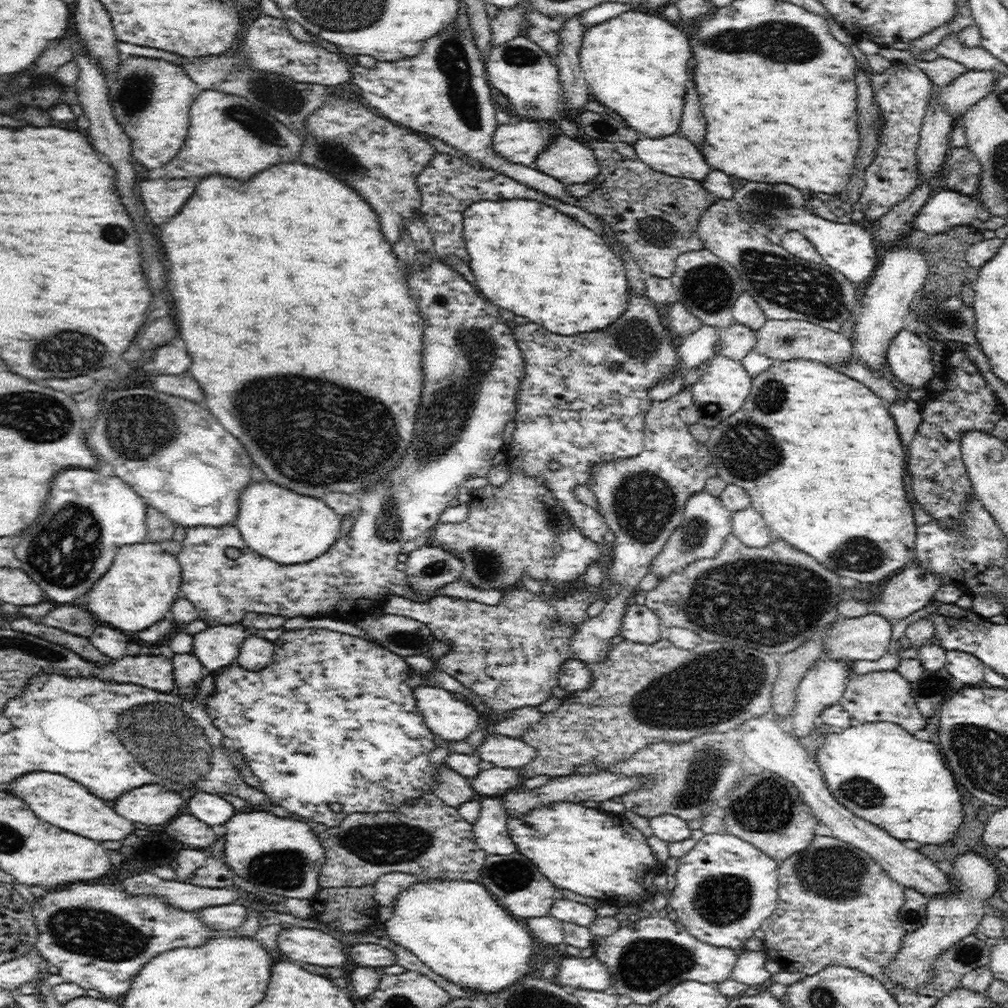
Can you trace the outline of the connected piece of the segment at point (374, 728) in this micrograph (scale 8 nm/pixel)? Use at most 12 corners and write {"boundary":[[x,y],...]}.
{"boundary":[[320,628],[214,673],[270,805],[338,826],[430,793],[404,657]]}

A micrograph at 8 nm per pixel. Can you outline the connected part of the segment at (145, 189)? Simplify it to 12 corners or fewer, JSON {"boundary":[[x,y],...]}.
{"boundary":[[143,180],[142,202],[154,224],[172,220],[198,180]]}

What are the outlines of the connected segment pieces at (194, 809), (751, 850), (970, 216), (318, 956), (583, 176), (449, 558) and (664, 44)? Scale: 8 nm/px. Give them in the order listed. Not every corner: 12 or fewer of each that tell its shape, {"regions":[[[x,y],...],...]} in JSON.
{"regions":[[[197,792],[186,812],[214,826],[235,815],[235,801]],[[726,832],[679,858],[669,904],[738,952],[777,909],[779,862]],[[938,189],[910,230],[938,234],[978,218],[980,202]],[[315,928],[282,929],[280,957],[342,967],[345,944]],[[554,136],[532,166],[565,185],[599,174],[580,139]],[[441,546],[407,554],[408,587],[418,602],[455,582],[462,561]],[[628,10],[586,30],[589,92],[650,138],[679,132],[689,36]]]}

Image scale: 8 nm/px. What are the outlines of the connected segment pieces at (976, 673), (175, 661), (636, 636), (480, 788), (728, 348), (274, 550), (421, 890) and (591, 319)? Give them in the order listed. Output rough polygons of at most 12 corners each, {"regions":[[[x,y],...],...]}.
{"regions":[[[946,651],[945,669],[959,682],[983,681],[985,664],[973,654]],[[192,653],[171,659],[177,692],[186,699],[198,694],[207,673]],[[628,605],[621,636],[639,643],[661,638],[658,615]],[[482,769],[470,783],[477,797],[520,786],[521,769]],[[720,329],[715,354],[740,361],[756,346],[755,330]],[[274,482],[242,492],[234,525],[280,564],[342,539],[324,500]],[[480,882],[395,898],[387,936],[489,995],[527,976],[533,937]],[[536,200],[464,210],[485,298],[550,332],[628,302],[602,236]]]}

